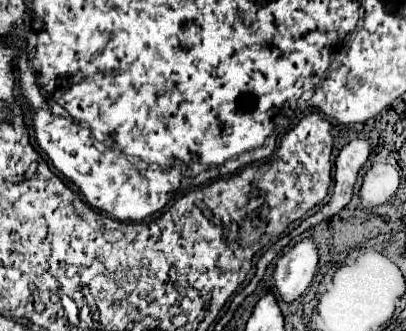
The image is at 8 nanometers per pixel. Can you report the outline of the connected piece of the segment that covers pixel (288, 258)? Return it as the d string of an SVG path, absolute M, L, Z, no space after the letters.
M306 238L292 246L284 256L278 258L274 270L274 284L280 298L290 304L300 298L310 286L318 266L318 252L312 238Z

